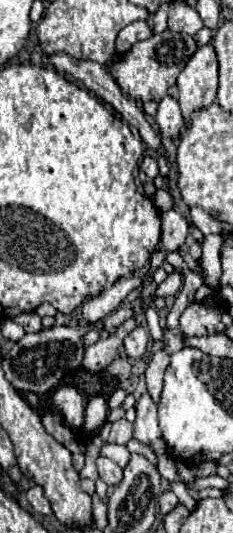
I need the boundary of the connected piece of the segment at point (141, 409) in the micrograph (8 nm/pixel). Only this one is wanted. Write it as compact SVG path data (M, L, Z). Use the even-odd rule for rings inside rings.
M144 393L136 403L136 421L134 421L132 437L136 441L140 441L142 445L148 445L156 453L166 453L166 443L164 443L164 439L160 435L160 427L158 427L156 405L148 393Z

